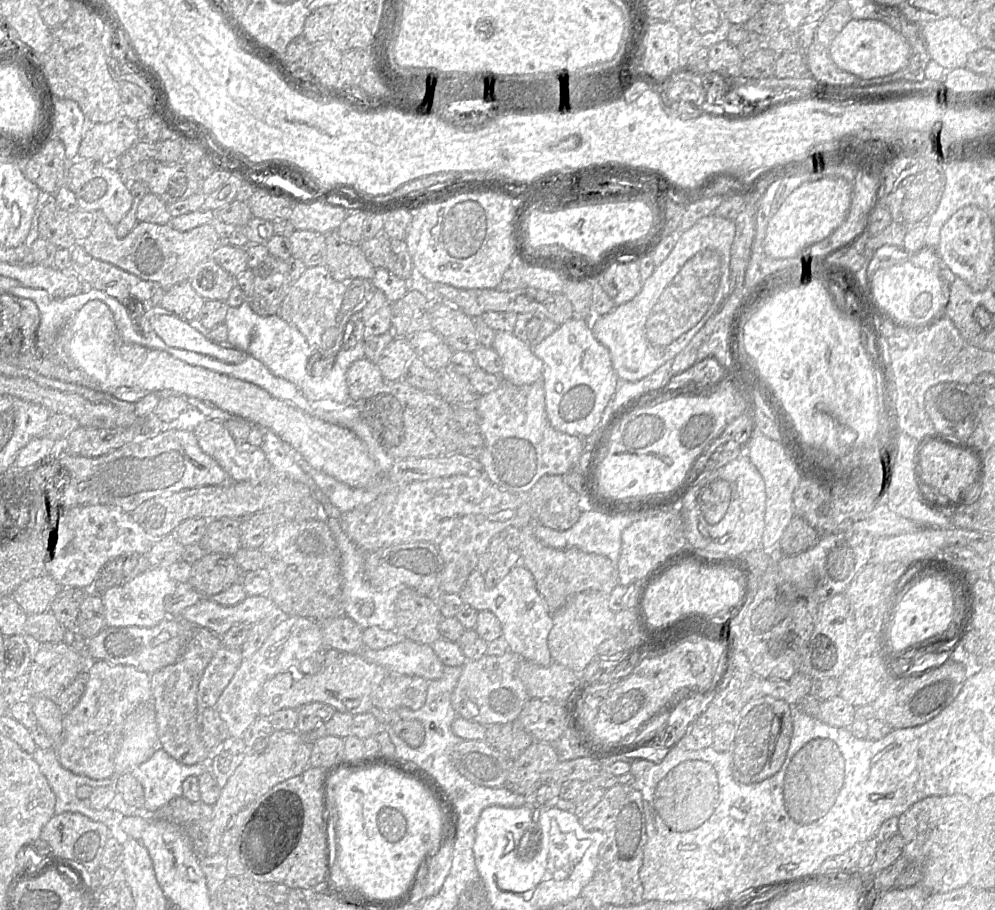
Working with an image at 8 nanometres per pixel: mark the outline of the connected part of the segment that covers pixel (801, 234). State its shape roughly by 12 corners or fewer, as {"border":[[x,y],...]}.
{"border":[[803,183],[769,220],[766,255],[792,258],[844,222],[850,184]]}

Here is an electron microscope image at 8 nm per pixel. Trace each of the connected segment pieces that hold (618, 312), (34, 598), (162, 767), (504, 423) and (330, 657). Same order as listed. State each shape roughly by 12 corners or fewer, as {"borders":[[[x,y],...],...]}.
{"borders":[[[733,220],[676,237],[592,318],[620,381],[672,360],[728,293]],[[53,575],[22,582],[12,595],[27,614],[50,611],[64,587]],[[159,747],[131,771],[144,790],[143,809],[116,793],[107,808],[123,816],[151,814],[183,796],[187,777],[208,762],[185,765]],[[543,378],[477,398],[478,458],[504,491],[563,475],[583,439],[554,429]],[[325,648],[316,673],[265,682],[258,717],[313,702],[366,713],[388,674],[358,653]]]}

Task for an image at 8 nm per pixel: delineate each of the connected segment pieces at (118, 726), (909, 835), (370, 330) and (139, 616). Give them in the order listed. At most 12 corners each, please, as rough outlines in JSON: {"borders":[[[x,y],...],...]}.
{"borders":[[[91,660],[63,717],[59,762],[115,777],[127,717],[152,700],[151,674]],[[929,796],[899,816],[921,885],[970,884],[977,804]],[[382,291],[360,311],[365,339],[392,332],[391,304]],[[150,567],[99,594],[110,627],[156,626],[177,584]]]}

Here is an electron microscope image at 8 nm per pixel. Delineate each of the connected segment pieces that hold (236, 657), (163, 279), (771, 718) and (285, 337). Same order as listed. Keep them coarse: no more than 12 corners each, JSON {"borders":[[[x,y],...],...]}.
{"borders":[[[221,646],[204,670],[198,710],[212,708],[242,662]],[[101,212],[80,242],[92,257],[164,290],[224,243],[187,231],[137,222],[123,238]],[[748,700],[728,749],[734,779],[776,774],[792,731],[792,706]],[[229,306],[228,342],[309,400],[351,400],[346,374],[364,342],[331,366],[279,314]]]}

